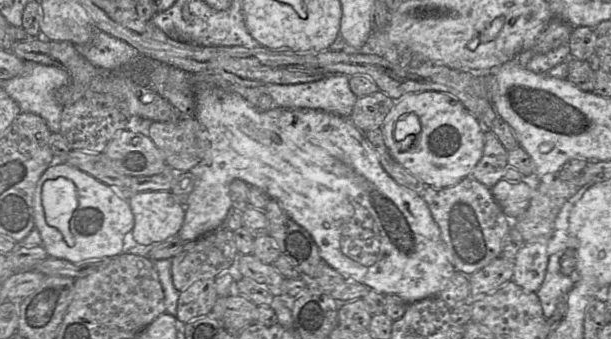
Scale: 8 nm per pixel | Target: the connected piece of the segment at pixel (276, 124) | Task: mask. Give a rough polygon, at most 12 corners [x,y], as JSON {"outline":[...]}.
{"outline":[[198,90],[177,234],[240,179],[320,257],[412,303],[456,271],[422,196],[348,118]]}

